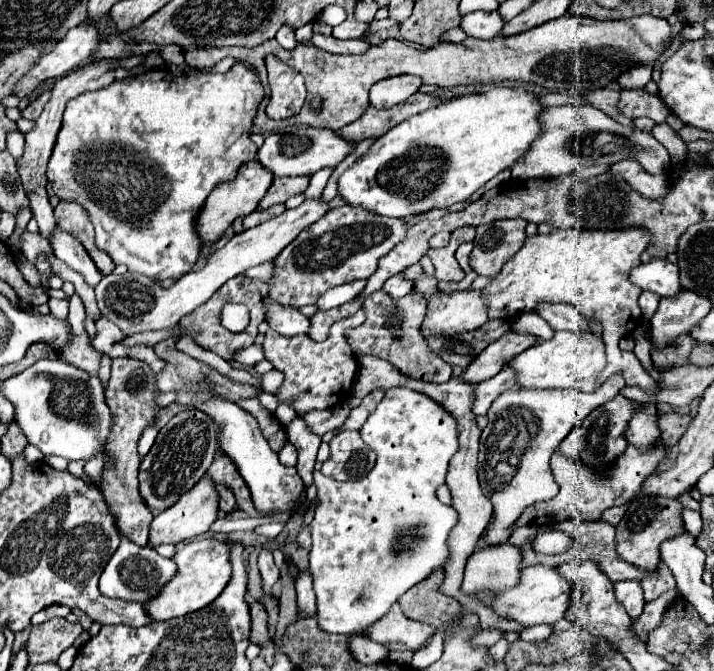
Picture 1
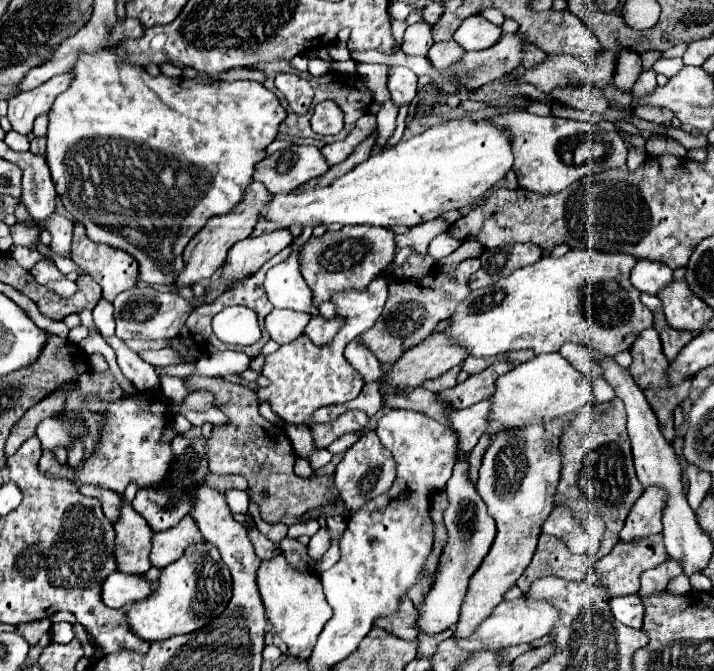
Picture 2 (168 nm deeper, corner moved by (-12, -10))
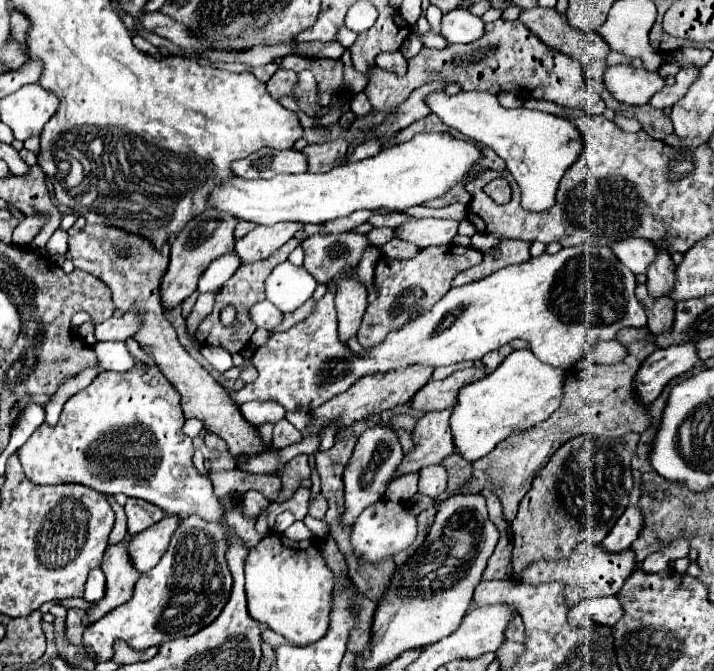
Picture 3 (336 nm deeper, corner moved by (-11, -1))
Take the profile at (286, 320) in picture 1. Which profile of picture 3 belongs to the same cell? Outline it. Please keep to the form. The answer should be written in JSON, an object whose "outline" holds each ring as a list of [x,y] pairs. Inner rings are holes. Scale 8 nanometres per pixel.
{"outline":[[[263,300],[263,302],[257,302],[251,308],[251,320],[259,328],[273,330],[273,328],[277,328],[283,322],[283,312],[277,306],[273,306],[269,300]]]}

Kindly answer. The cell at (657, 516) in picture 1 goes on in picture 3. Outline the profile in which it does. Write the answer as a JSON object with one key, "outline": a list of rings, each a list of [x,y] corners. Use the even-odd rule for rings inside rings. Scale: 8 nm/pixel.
{"outline":[[[581,544],[571,554],[571,558],[567,558],[563,562],[535,562],[535,564],[527,566],[527,570],[523,570],[519,580],[527,582],[527,584],[561,580],[561,582],[567,584],[565,602],[569,606],[575,606],[575,604],[579,604],[581,600],[587,600],[587,598],[617,594],[621,590],[621,586],[625,584],[625,580],[637,568],[635,564],[637,564],[637,558],[635,558],[635,552],[631,548],[621,550],[621,552],[611,552],[611,550],[605,550],[601,544]]]}

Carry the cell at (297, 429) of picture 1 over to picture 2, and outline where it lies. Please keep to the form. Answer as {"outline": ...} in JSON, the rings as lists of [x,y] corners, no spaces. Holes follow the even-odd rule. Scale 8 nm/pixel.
{"outline":[[[286,425],[284,427],[288,439],[292,441],[292,447],[296,451],[296,455],[308,459],[308,455],[316,449],[314,443],[312,443],[312,435],[310,435],[310,429],[304,427],[304,425]]]}

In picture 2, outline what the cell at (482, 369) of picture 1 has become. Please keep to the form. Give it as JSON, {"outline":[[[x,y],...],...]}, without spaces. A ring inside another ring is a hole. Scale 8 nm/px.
{"outline":[[[494,363],[492,367],[484,369],[482,373],[470,375],[466,381],[458,383],[452,389],[446,389],[440,395],[440,399],[444,399],[444,403],[448,403],[448,407],[452,409],[464,409],[470,407],[482,399],[488,399],[488,395],[492,395],[494,391],[494,383],[500,375],[508,373],[514,365],[512,363]]]}

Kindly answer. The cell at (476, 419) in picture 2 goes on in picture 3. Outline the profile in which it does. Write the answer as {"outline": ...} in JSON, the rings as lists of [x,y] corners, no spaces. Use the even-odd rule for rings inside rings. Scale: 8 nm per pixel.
{"outline":[[[433,410],[427,412],[415,426],[413,442],[415,450],[403,458],[403,466],[395,476],[407,472],[419,472],[423,466],[441,464],[447,456],[455,452],[455,440],[449,428],[451,410]]]}

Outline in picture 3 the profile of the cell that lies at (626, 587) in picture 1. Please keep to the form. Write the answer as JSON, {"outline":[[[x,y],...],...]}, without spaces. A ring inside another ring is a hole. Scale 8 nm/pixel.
{"outline":[[[601,596],[601,598],[589,598],[579,602],[571,608],[571,626],[599,622],[605,626],[613,626],[621,616],[625,614],[621,600],[615,596]]]}

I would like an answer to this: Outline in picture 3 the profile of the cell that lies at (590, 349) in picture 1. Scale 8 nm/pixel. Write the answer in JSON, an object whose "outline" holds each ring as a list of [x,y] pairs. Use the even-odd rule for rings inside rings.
{"outline":[[[531,350],[511,352],[495,372],[465,386],[451,414],[457,452],[469,462],[489,454],[501,440],[549,418],[561,404],[567,370],[541,362]]]}

